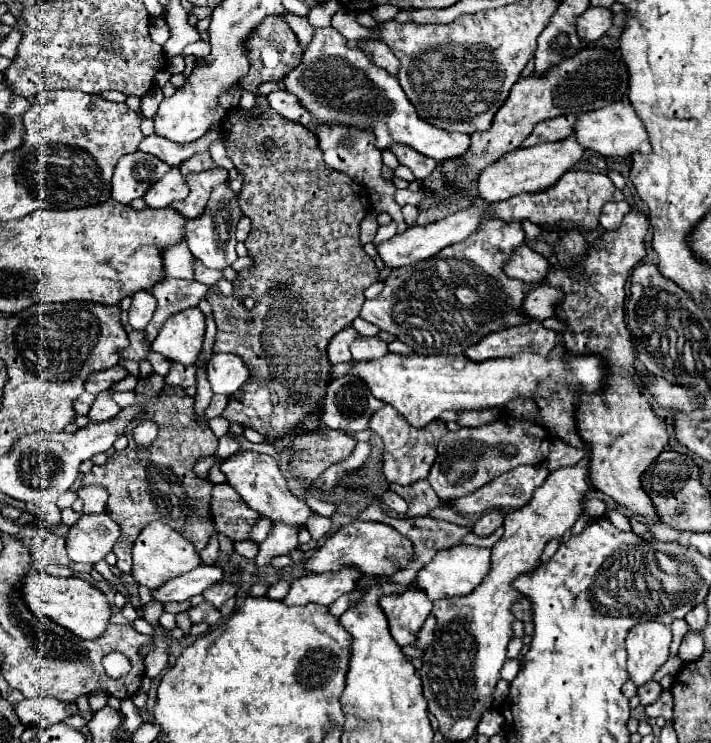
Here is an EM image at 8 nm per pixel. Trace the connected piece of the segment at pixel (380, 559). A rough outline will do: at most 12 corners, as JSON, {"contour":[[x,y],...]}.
{"contour":[[353,521],[305,561],[309,573],[357,565],[393,575],[415,545],[377,521]]}

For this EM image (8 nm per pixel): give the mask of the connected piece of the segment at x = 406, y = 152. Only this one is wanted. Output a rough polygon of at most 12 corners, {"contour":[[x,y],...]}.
{"contour":[[391,145],[401,165],[419,181],[429,177],[437,161],[405,145]]}

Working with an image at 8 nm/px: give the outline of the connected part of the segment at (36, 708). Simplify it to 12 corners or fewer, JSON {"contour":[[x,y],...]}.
{"contour":[[53,697],[23,699],[15,715],[25,727],[51,727],[77,705]]}

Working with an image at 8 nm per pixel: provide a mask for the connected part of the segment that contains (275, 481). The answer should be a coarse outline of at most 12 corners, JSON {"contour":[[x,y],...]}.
{"contour":[[239,451],[221,471],[259,515],[307,525],[273,457]]}

